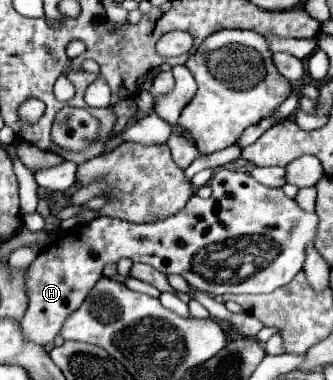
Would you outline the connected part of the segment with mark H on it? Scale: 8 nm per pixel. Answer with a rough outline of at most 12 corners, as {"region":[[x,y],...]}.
{"region":[[249,173],[175,215],[99,215],[27,269],[47,345],[119,259],[193,289],[271,293],[303,267],[315,213]]}

